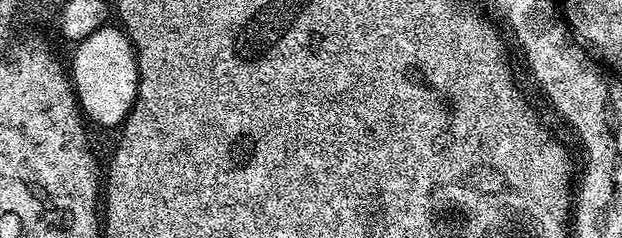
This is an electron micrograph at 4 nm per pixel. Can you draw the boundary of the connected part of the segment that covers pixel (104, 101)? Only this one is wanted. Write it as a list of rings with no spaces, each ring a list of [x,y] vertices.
[[[106,24],[76,43],[72,50],[69,75],[83,114],[101,126],[122,125],[139,89],[139,63],[127,33],[118,25]]]

